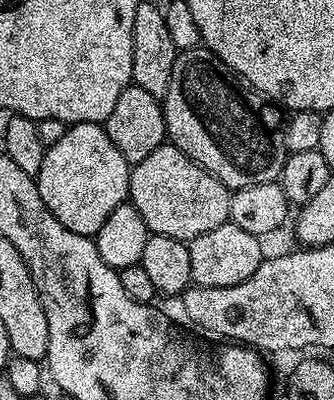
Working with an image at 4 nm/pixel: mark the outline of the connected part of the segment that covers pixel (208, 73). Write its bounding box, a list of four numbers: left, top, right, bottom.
[162,48,290,190]

